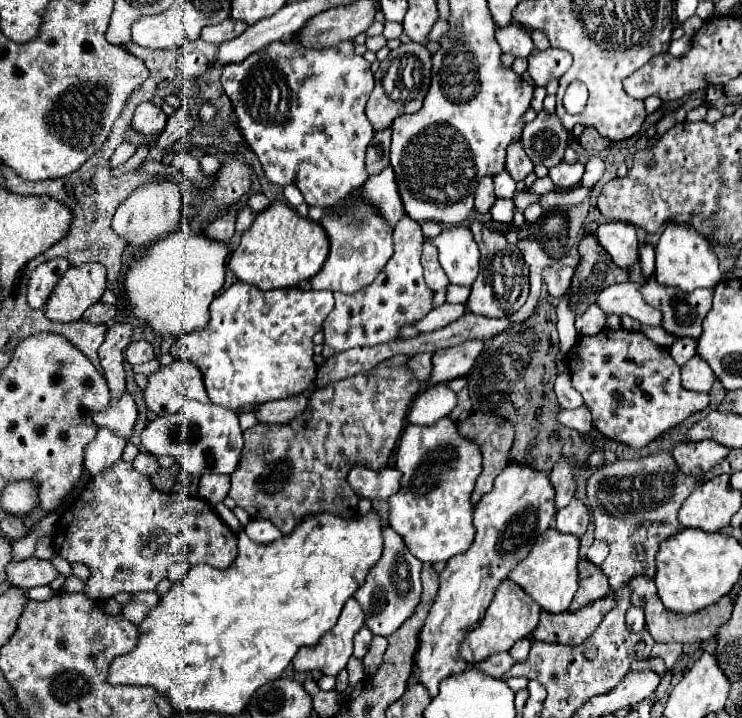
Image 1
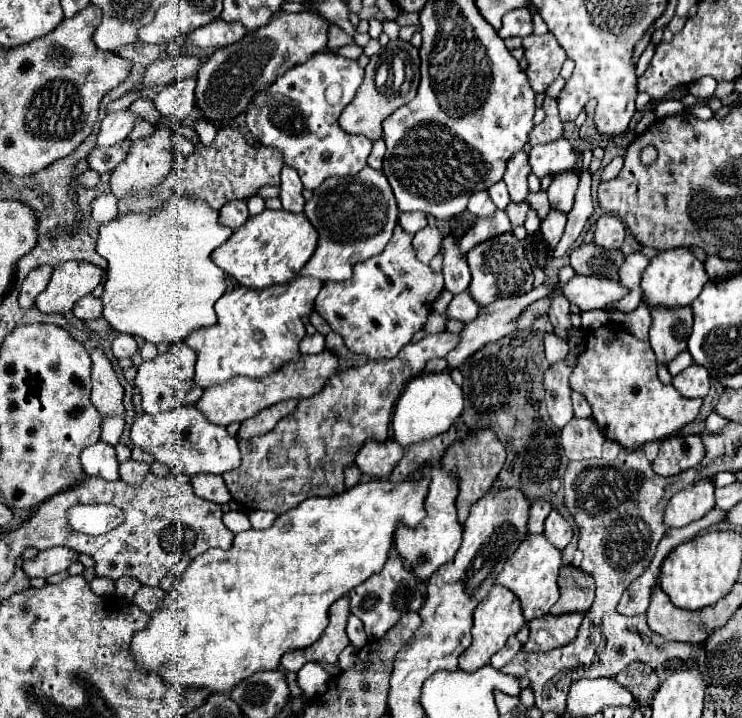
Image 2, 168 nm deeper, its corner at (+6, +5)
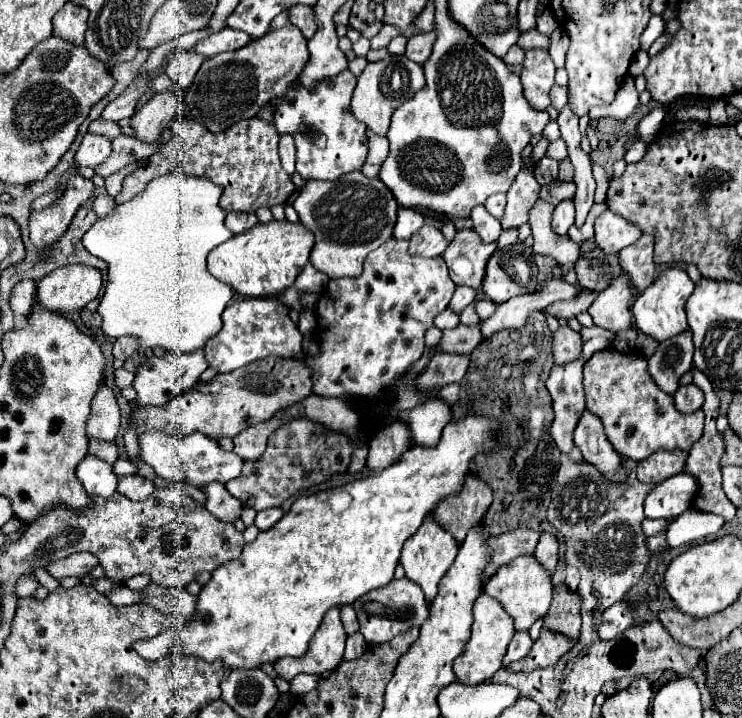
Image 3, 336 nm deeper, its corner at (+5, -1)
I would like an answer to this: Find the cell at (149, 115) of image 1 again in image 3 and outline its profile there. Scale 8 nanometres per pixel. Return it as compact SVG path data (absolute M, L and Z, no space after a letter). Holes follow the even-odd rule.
M86 133L82 139L80 149L76 151L76 165L78 167L96 167L108 159L112 153L112 139L106 135L94 135Z

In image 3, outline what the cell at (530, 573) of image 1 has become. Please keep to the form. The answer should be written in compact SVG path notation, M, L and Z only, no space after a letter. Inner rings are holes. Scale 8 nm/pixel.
M522 555L498 567L498 571L486 581L484 593L498 599L504 605L508 615L514 619L516 631L528 631L534 621L542 619L548 613L550 603L552 603L554 585L552 585L550 571L534 555Z

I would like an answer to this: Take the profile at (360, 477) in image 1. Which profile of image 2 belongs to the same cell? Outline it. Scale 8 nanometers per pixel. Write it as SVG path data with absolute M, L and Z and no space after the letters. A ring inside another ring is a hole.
M365 441L363 449L357 453L355 463L359 469L367 475L373 475L377 479L387 479L393 471L393 467L403 457L405 449L399 447L397 441Z

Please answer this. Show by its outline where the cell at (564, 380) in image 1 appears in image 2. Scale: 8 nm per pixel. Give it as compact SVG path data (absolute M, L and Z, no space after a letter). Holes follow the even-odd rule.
M573 393L573 411L575 411L575 417L583 417L583 419L589 419L593 413L591 413L591 405L587 403L587 399L581 395L581 393Z

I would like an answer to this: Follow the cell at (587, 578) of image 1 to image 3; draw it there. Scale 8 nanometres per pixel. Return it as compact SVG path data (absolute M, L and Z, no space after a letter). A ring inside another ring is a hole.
M564 583L554 587L554 599L548 615L544 615L544 627L564 633L566 637L578 639L580 633L580 607L582 599L580 593L570 591Z

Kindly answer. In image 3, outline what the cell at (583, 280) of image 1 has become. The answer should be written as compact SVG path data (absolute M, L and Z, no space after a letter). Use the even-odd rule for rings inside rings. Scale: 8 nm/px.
M598 247L590 253L580 255L574 269L576 269L578 283L590 291L606 289L622 273L618 255L606 255Z

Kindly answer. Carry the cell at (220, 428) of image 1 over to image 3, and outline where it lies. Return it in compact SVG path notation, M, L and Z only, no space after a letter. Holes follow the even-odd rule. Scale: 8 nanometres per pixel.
M146 431L138 437L138 445L140 445L140 459L146 461L156 471L156 475L168 479L170 483L186 481L194 487L202 487L204 483L210 481L228 483L230 479L236 479L240 475L244 465L244 459L240 455L236 455L234 451L224 451L216 439L210 439L200 431L194 431L192 435L186 437L168 435L164 431Z

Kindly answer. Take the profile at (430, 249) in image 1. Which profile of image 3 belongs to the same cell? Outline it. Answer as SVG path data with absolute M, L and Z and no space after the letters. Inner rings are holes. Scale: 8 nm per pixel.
M424 225L416 235L410 239L410 253L420 257L438 257L448 247L442 231L434 225Z

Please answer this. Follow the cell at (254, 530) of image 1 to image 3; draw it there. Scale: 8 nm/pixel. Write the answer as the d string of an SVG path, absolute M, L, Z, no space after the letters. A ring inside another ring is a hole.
M272 507L272 509L264 509L264 511L258 511L256 515L256 521L254 525L260 529L260 531L268 531L270 527L274 527L276 521L280 521L284 515L284 511L280 507Z

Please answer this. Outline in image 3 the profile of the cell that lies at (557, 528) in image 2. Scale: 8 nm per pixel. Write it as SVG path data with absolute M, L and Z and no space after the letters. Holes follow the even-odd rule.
M540 533L540 541L536 547L536 559L540 559L540 563L544 563L544 567L548 567L548 571L552 573L554 567L558 565L558 537L552 533Z

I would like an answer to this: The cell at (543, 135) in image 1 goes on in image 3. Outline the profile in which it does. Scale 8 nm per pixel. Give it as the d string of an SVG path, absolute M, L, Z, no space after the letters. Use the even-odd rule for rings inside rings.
M554 85L552 91L550 91L550 99L552 99L552 107L554 107L556 111L560 111L560 109L566 105L566 101L568 101L566 87L558 87L558 85Z

